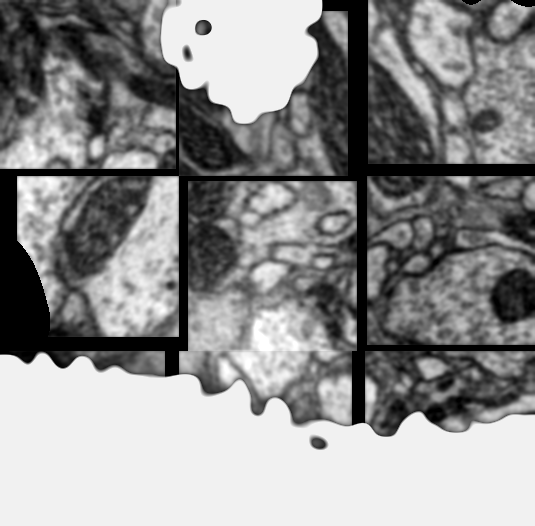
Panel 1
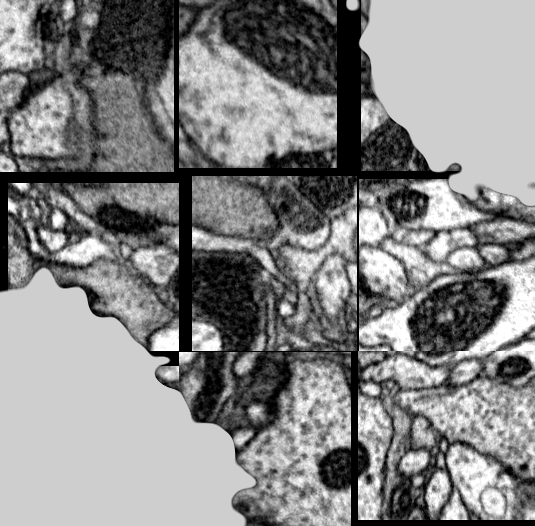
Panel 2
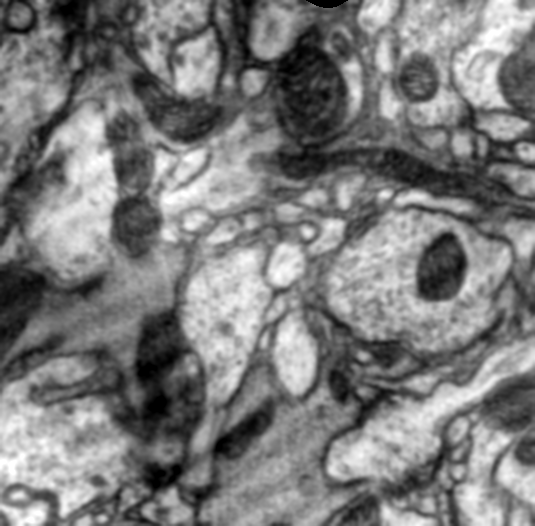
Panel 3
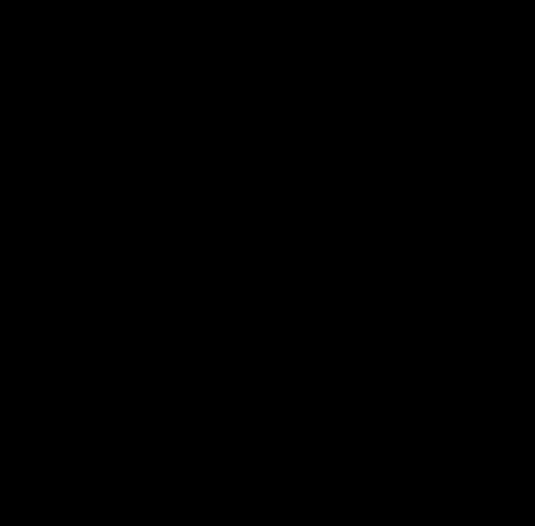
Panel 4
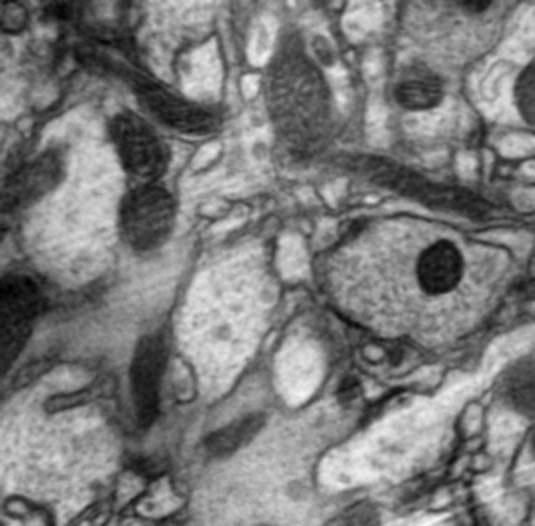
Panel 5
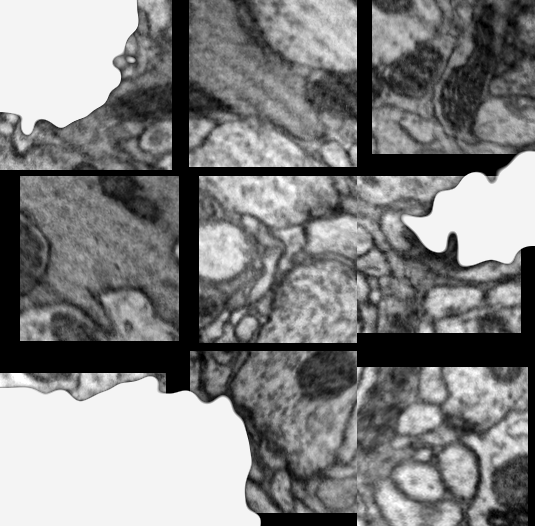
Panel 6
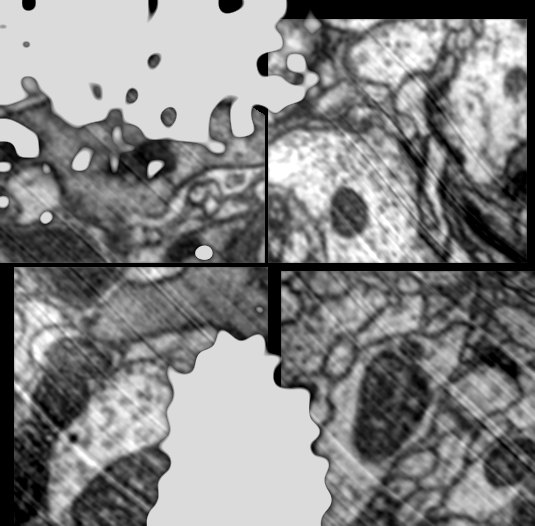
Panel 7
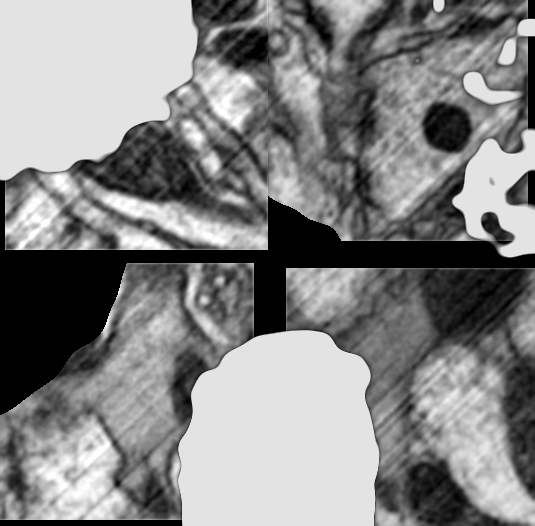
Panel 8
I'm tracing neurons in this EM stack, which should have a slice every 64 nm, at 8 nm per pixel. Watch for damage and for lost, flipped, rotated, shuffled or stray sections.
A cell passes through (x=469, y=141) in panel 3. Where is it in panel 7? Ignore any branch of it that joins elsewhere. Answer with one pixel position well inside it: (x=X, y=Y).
(x=295, y=249)

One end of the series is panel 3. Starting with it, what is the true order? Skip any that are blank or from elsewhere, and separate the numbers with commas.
3, 5, 6, 1, 8, 2, 7

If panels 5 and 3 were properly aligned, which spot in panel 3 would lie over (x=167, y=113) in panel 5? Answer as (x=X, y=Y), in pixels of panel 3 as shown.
(x=156, y=116)

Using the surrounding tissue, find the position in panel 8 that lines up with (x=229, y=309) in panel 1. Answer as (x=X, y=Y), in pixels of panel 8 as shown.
(x=384, y=476)

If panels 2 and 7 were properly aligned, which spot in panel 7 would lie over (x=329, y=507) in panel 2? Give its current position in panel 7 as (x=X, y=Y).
(x=330, y=172)

